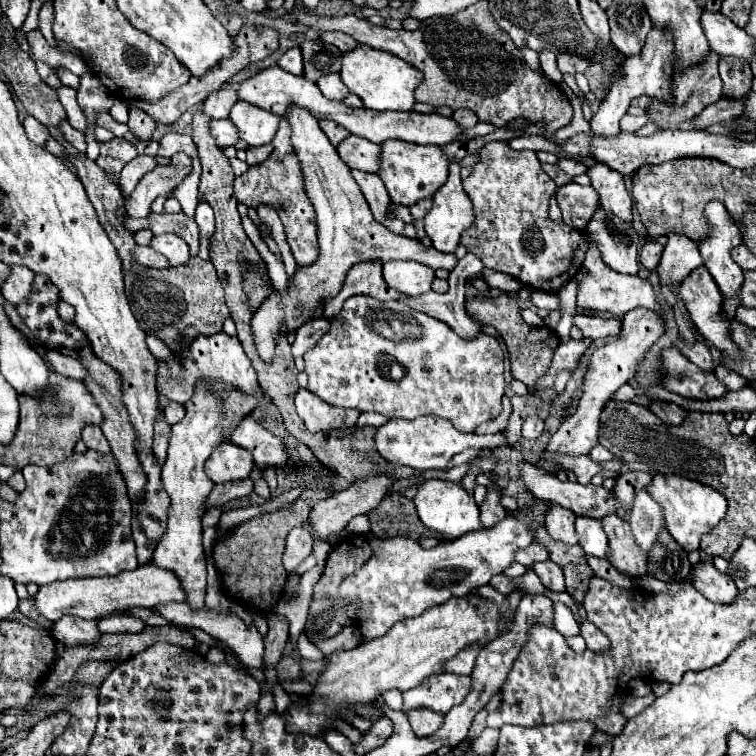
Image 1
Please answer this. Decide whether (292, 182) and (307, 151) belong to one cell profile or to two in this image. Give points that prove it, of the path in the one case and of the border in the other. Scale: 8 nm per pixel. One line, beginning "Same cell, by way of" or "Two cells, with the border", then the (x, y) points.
Two cells, with the border (284, 116), (288, 120), (288, 125), (291, 129), (290, 139), (292, 147), (300, 160), (304, 191), (316, 212), (318, 231)

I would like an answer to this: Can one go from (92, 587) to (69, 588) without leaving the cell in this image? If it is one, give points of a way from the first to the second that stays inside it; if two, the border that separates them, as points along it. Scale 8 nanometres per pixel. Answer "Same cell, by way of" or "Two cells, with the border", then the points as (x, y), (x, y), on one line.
Same cell, by way of (82, 595)

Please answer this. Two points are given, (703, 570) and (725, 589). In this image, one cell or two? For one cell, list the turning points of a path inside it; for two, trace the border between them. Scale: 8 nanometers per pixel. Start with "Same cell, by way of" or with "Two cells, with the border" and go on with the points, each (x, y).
Same cell, by way of (718, 579)

